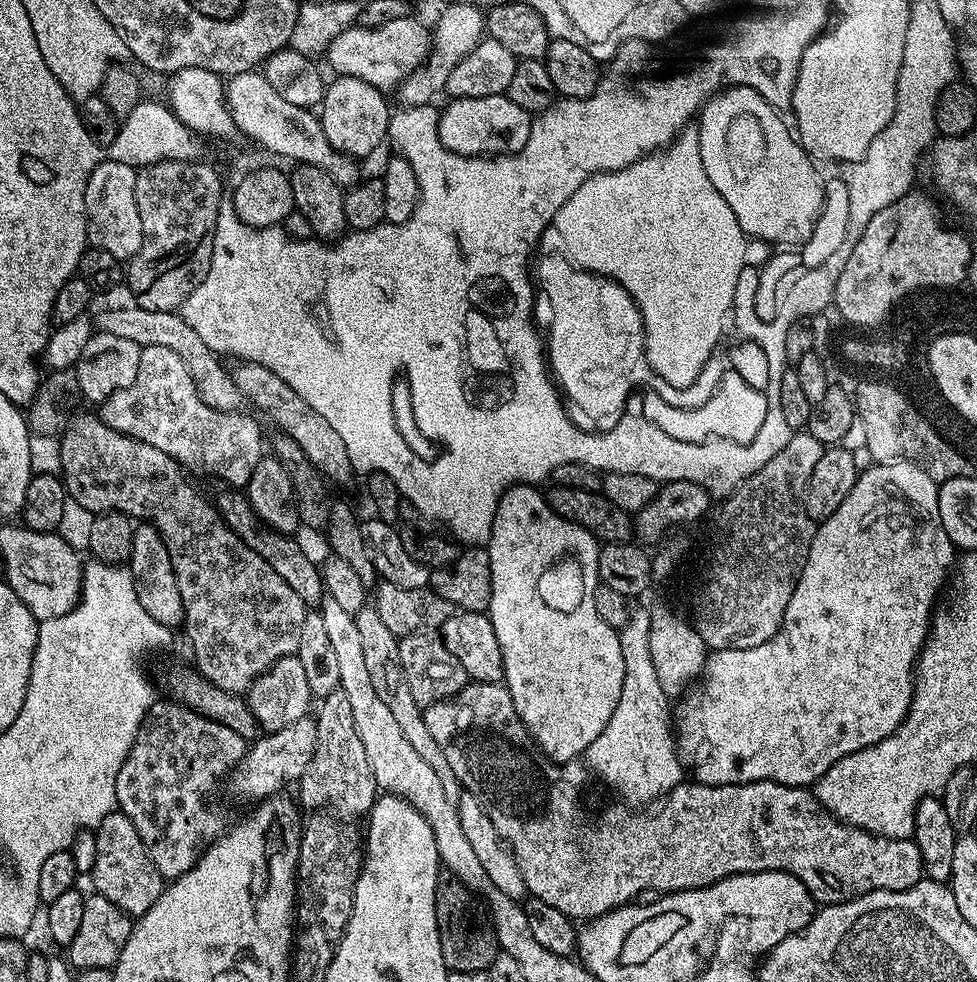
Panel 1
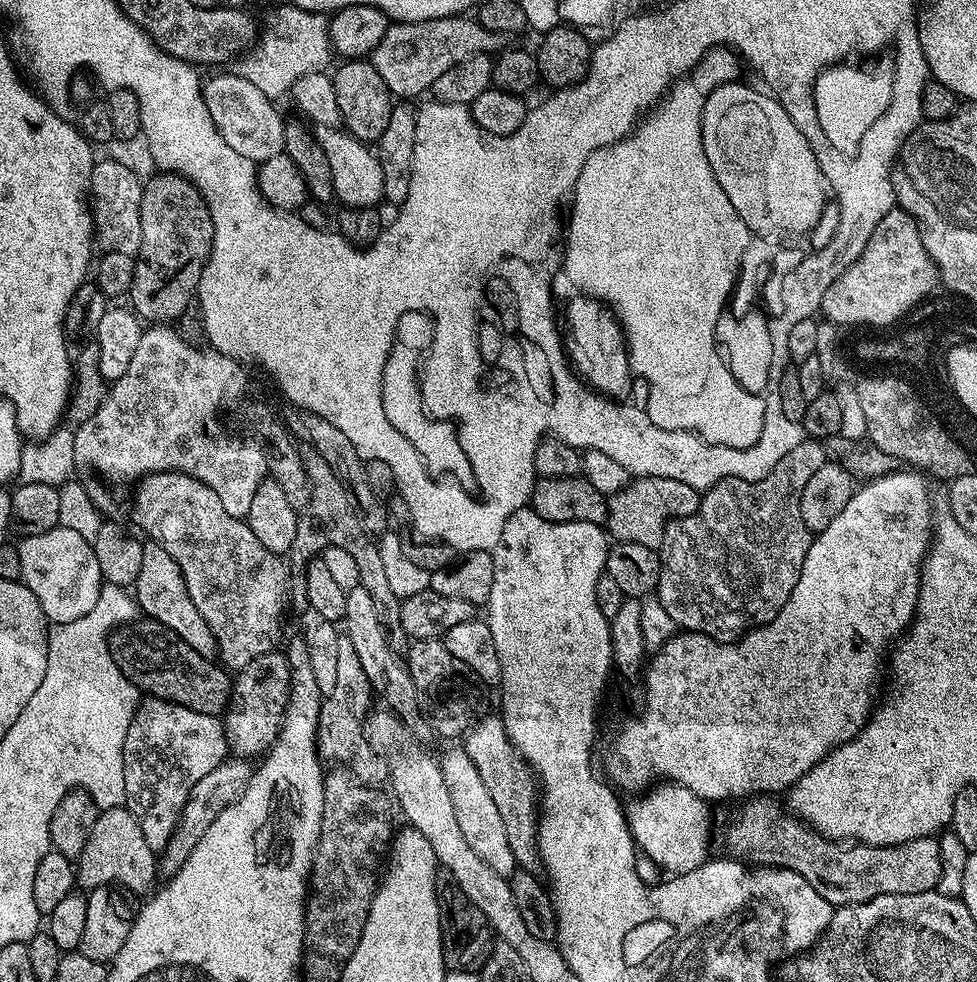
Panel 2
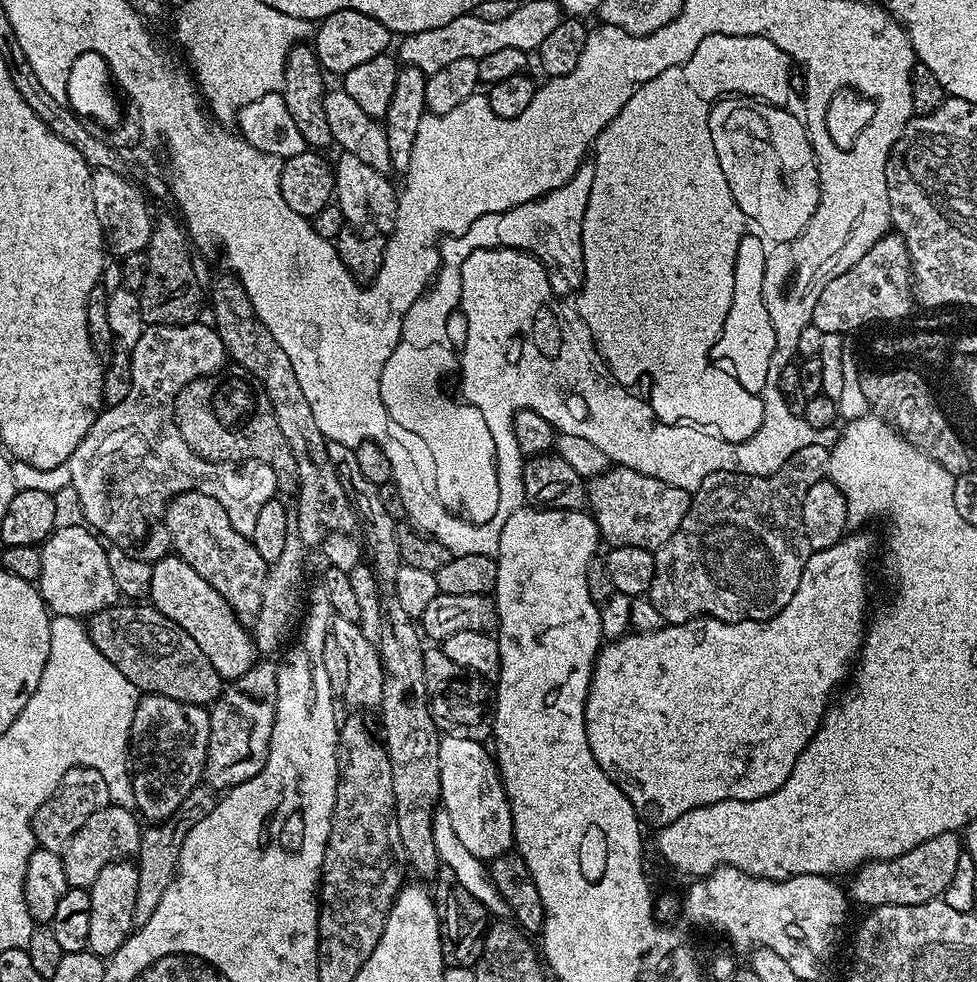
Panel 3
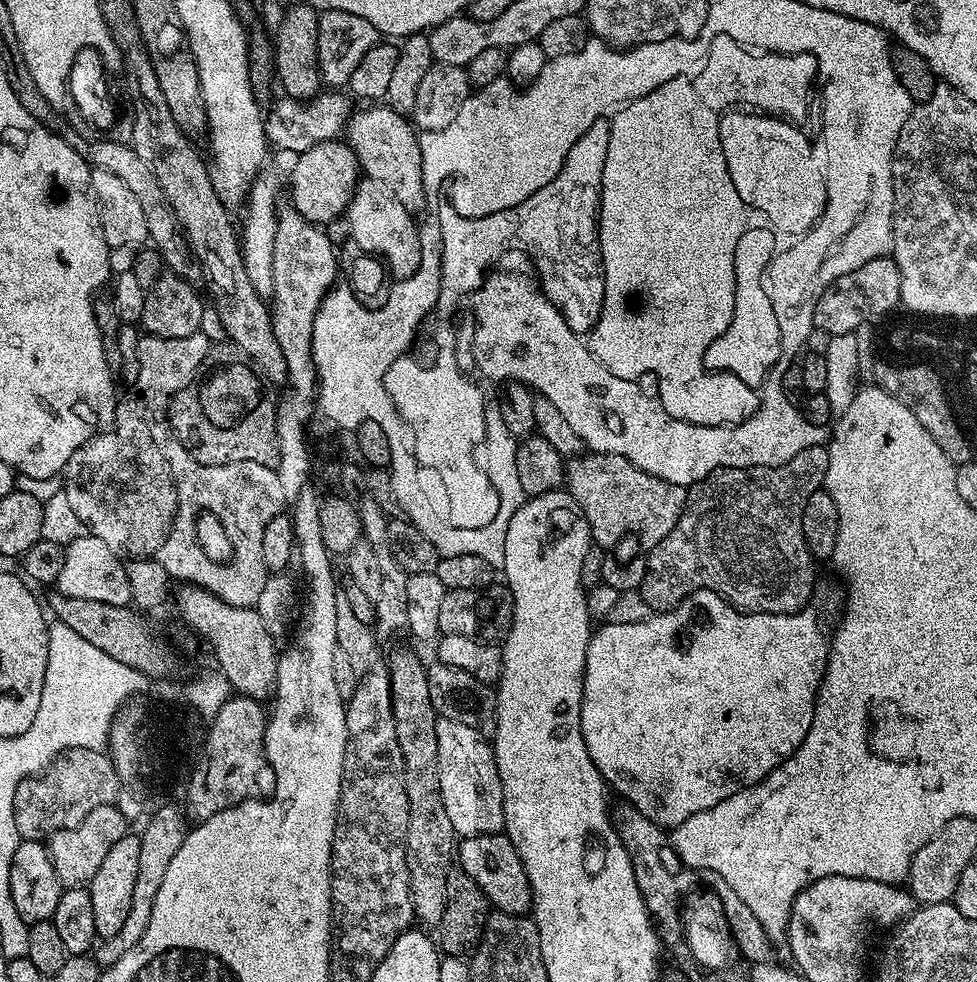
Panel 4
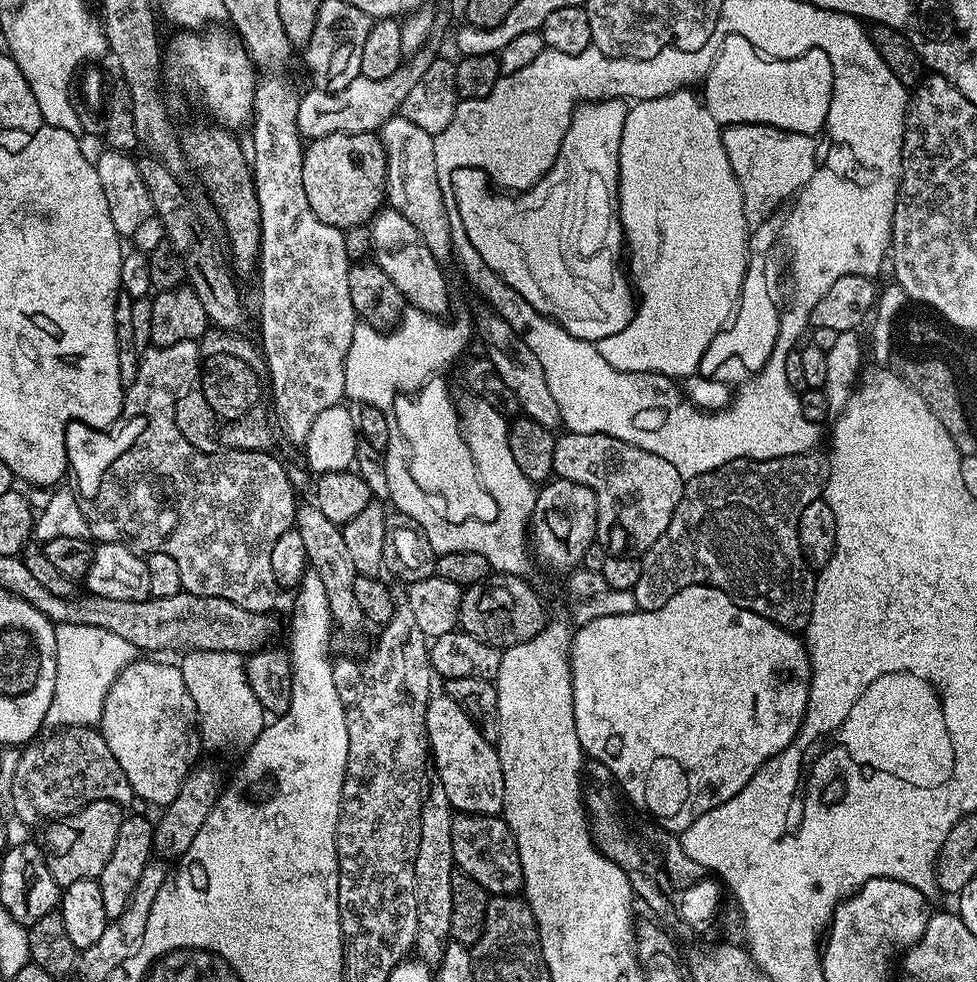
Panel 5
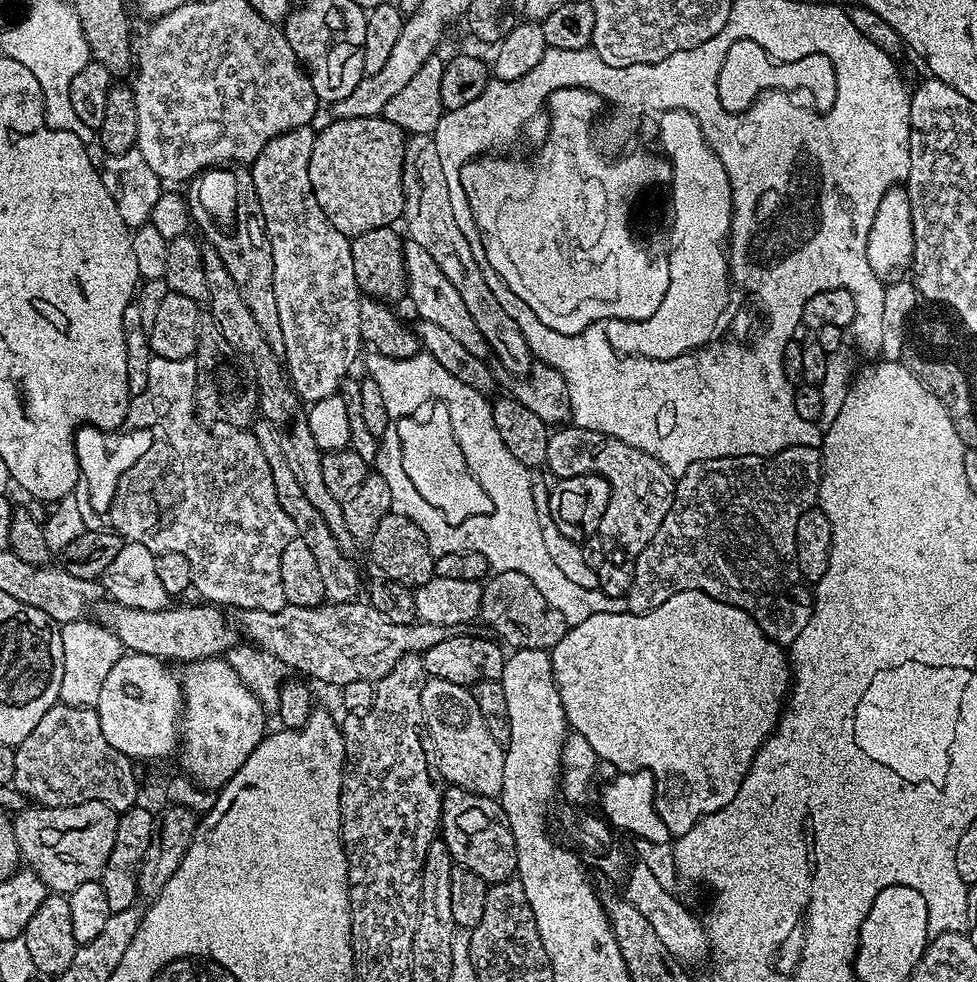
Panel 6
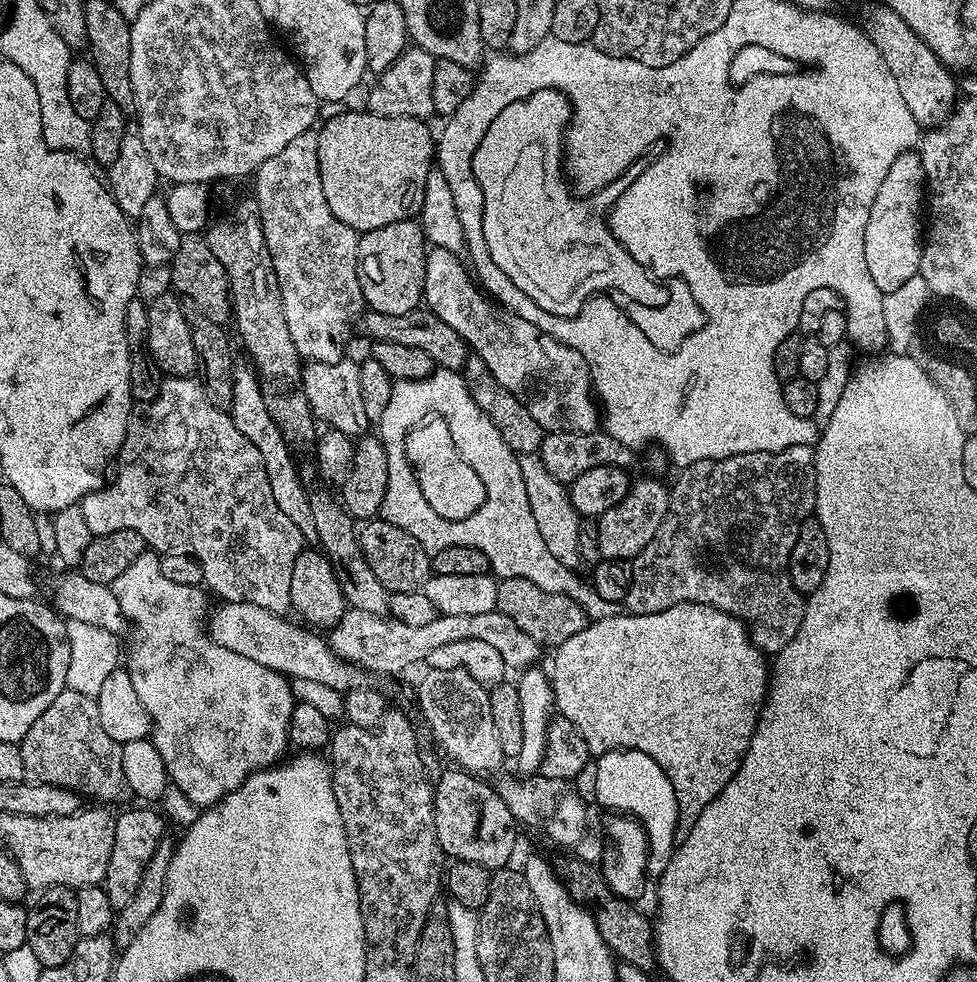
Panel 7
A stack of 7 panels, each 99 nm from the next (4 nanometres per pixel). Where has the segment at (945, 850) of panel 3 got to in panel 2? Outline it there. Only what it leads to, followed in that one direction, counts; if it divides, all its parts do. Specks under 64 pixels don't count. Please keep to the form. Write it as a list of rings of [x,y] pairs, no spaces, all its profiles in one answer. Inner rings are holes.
[[[761,794],[745,799],[737,807],[741,808],[733,814],[724,832],[729,857],[749,866],[794,870],[834,906],[870,902],[870,898],[886,894],[922,894],[935,889],[942,874],[942,854],[936,836],[923,836],[894,846],[829,840],[776,800],[779,799]]]

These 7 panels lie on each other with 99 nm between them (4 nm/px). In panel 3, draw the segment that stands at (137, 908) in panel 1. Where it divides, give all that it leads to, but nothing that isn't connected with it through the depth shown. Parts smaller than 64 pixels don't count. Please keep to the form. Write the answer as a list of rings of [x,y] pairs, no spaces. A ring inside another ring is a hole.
[[[109,806],[90,814],[90,818],[82,822],[78,834],[70,838],[62,853],[68,887],[89,889],[94,878],[98,878],[98,870],[102,870],[102,866],[115,860],[135,857],[136,851],[140,849],[141,831],[142,824],[135,811]]]

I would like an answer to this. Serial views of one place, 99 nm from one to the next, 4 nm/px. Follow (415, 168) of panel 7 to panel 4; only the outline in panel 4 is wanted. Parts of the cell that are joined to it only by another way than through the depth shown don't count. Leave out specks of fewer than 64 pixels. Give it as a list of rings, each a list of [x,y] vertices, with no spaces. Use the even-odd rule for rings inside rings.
[[[343,139],[327,140],[321,144],[310,146],[310,150],[299,153],[295,157],[296,165],[292,168],[292,204],[291,207],[302,218],[306,218],[311,224],[325,226],[339,216],[345,215],[348,203],[352,200],[352,192],[362,176],[362,169],[354,150]]]

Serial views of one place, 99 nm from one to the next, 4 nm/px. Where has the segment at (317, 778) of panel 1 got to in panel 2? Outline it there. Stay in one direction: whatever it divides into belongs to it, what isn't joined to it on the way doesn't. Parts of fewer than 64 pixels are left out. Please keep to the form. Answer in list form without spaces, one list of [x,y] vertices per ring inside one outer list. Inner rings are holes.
[[[341,634],[338,638],[338,678],[334,685],[334,694],[323,697],[320,702],[316,748],[321,761],[333,760],[336,763],[333,765],[351,772],[361,784],[380,786],[383,785],[383,780],[385,783],[389,779],[390,769],[385,757],[381,753],[379,756],[372,749],[373,741],[366,731],[368,702],[373,698],[372,686],[354,652],[354,645],[350,638]]]

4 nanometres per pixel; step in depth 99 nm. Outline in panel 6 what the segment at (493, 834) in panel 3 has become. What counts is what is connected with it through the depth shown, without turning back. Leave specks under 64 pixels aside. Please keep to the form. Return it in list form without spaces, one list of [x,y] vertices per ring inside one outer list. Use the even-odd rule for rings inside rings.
[[[425,679],[422,714],[427,739],[434,749],[435,767],[438,772],[440,767],[441,774],[448,779],[447,783],[453,788],[461,788],[474,794],[499,797],[502,790],[505,745],[498,743],[494,734],[486,730],[482,710],[478,710],[475,691],[458,682]]]

